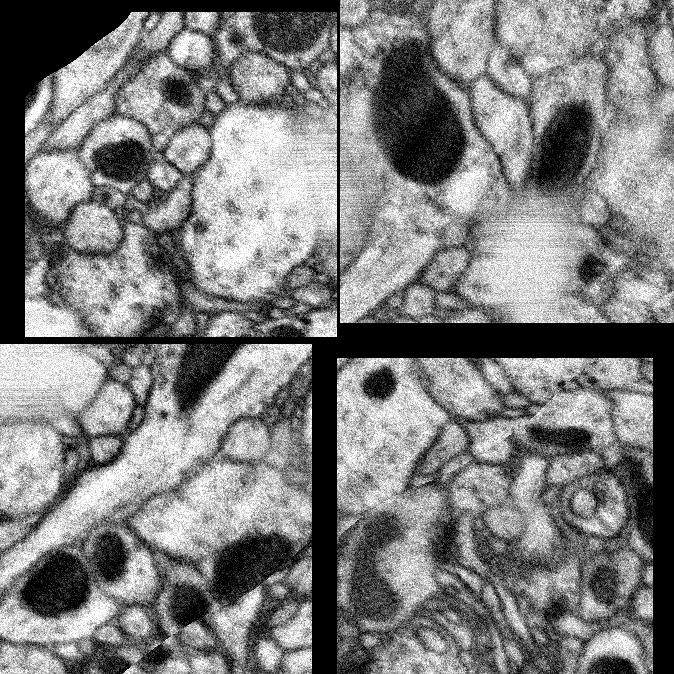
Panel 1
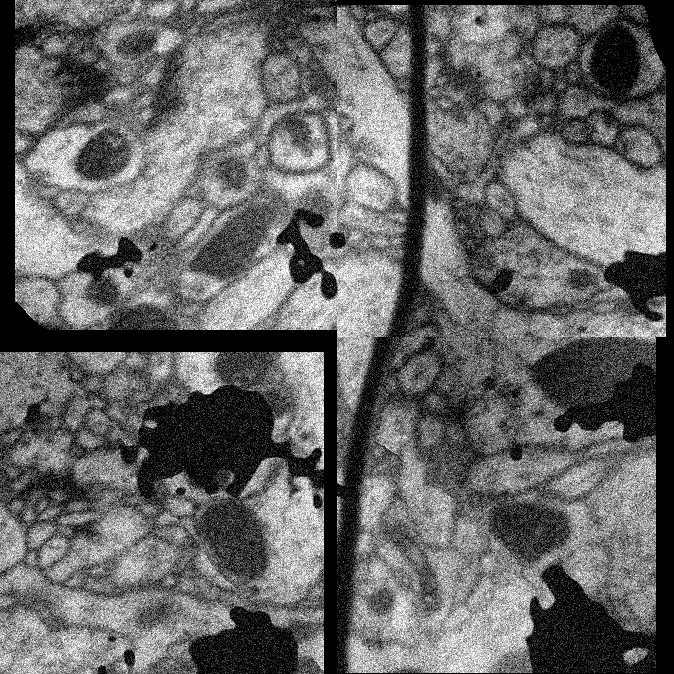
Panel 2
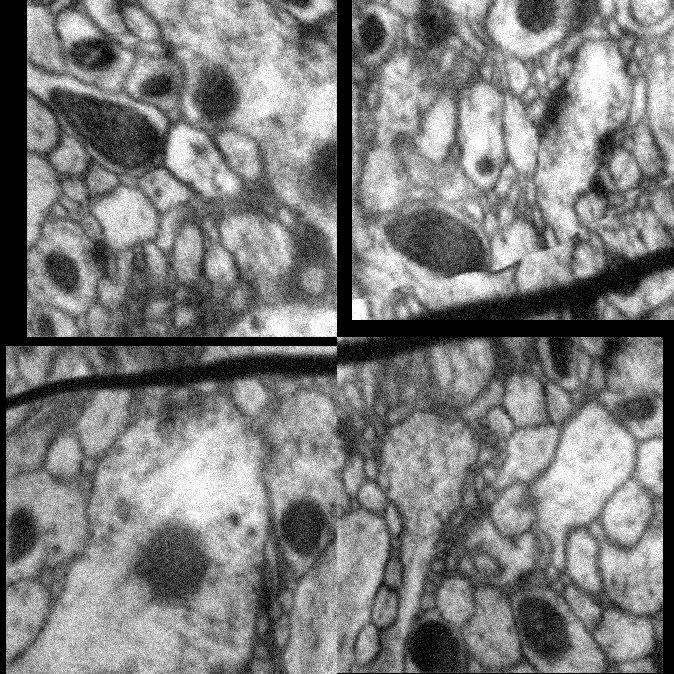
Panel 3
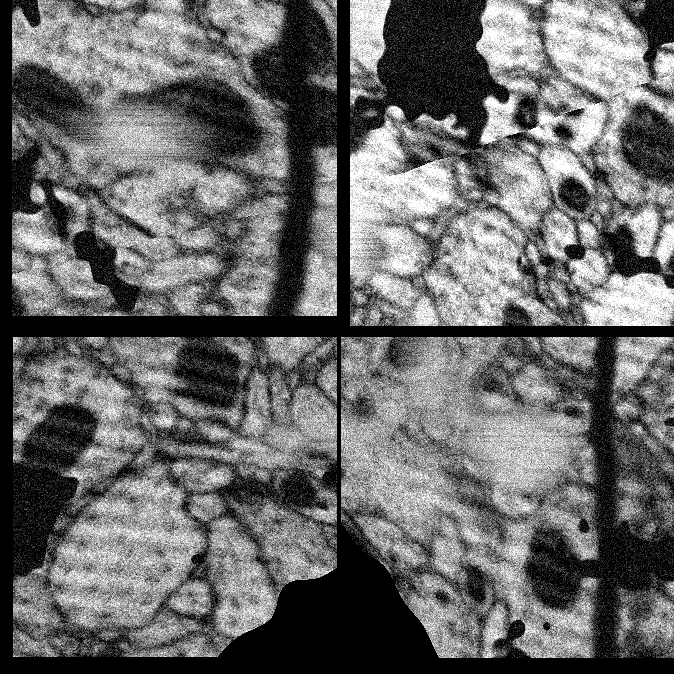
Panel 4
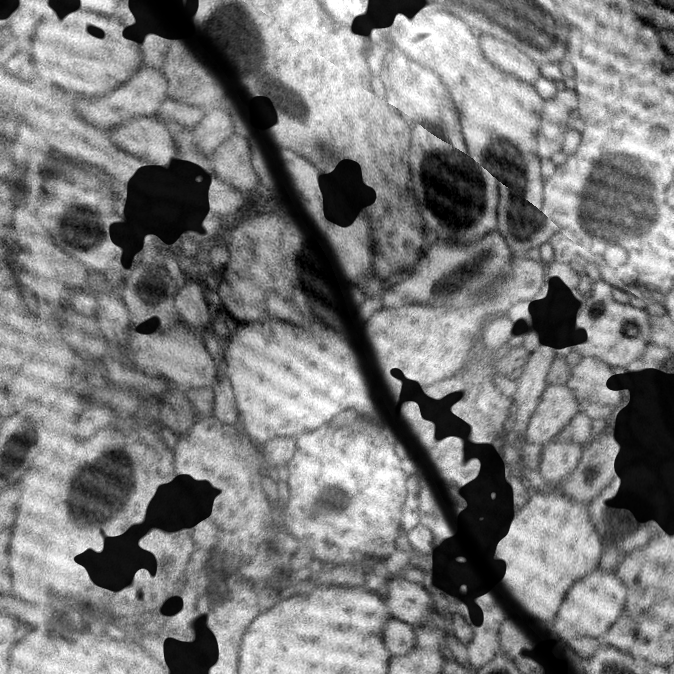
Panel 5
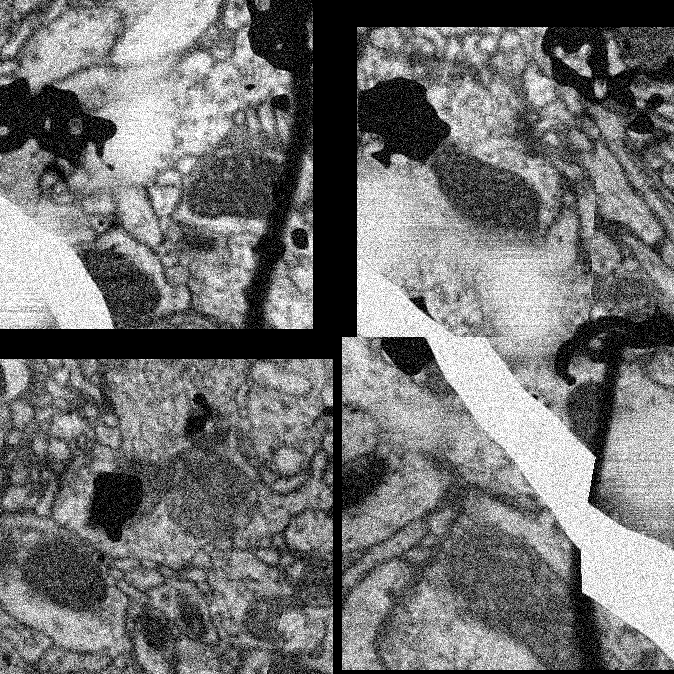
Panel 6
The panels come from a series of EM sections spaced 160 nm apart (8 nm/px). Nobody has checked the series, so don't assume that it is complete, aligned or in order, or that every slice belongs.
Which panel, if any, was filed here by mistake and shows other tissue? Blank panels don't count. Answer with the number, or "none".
6

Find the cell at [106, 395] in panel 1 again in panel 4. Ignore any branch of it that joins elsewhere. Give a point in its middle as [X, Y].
[560, 235]

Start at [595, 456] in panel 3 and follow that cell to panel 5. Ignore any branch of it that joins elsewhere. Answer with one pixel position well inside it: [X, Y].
[534, 562]

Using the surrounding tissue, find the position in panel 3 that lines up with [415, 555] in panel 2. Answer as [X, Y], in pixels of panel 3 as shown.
[77, 355]

